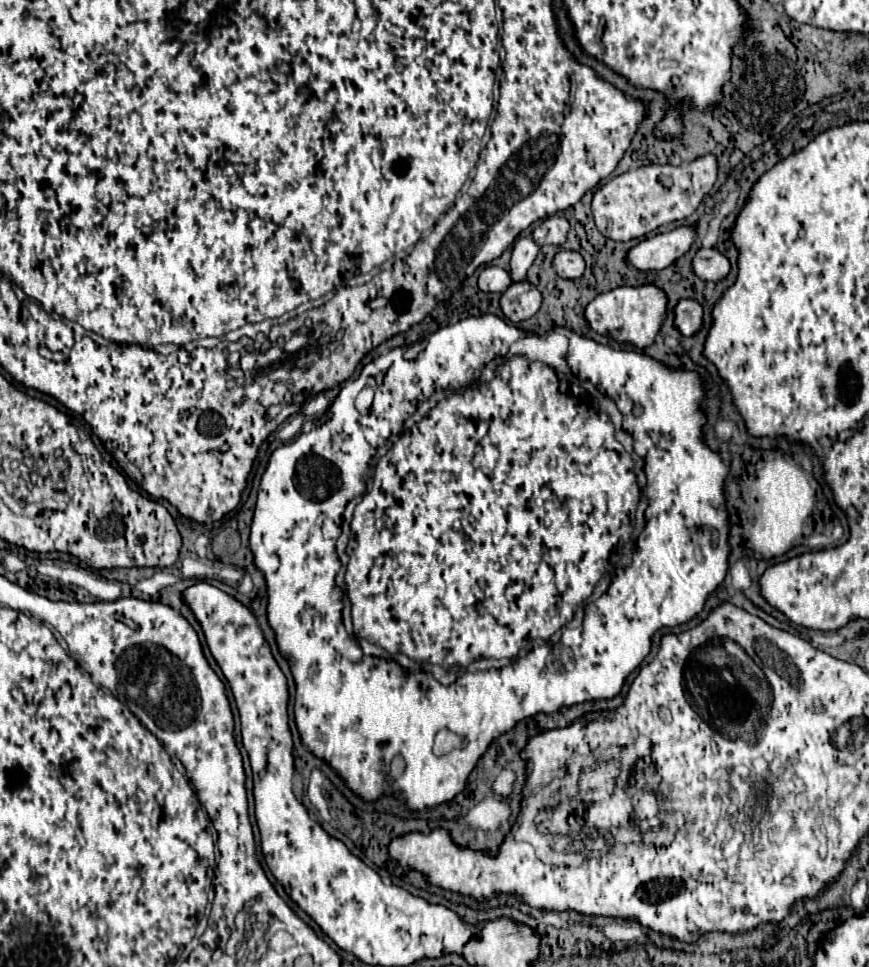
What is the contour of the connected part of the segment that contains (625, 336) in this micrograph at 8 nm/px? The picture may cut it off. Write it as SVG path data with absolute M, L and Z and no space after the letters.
M654 284L620 286L606 294L596 296L586 306L586 320L598 334L610 336L616 342L630 342L638 348L646 348L654 342L656 334L660 332L660 326L664 324L666 306L668 306L666 292Z

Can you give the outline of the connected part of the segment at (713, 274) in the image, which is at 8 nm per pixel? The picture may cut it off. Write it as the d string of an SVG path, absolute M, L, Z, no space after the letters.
M700 248L694 256L692 268L696 276L704 282L720 282L730 272L730 262L724 254L714 248Z

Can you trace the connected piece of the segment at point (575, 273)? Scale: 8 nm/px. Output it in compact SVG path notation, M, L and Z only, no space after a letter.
M558 252L554 268L560 278L577 279L584 274L584 258L578 252Z

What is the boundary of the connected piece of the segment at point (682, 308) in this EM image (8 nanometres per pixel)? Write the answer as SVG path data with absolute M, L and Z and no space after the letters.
M680 300L678 306L674 308L676 312L676 328L682 332L682 336L692 336L702 328L702 318L704 310L702 304L696 300Z

